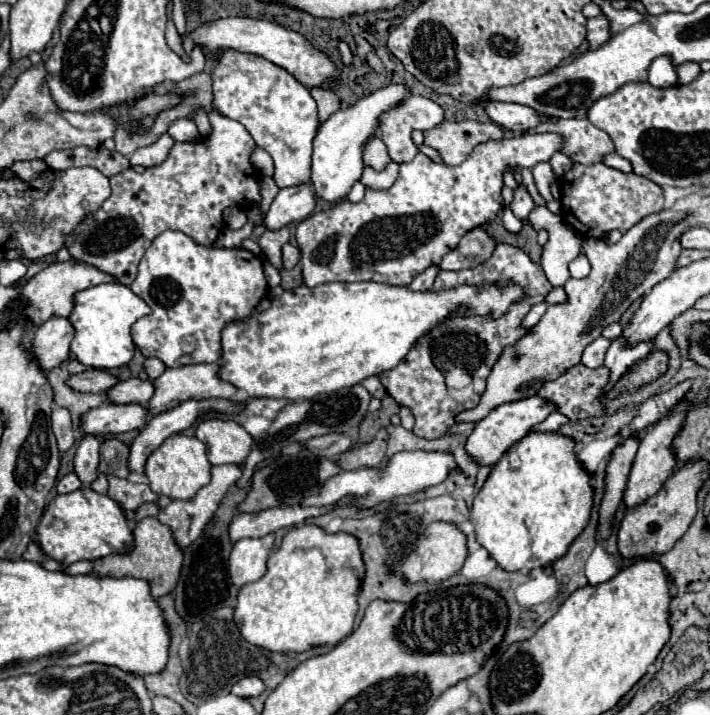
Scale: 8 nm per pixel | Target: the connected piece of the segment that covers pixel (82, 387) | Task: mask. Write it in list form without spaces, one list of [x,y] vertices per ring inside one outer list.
[[[90,368],[82,374],[74,374],[70,376],[68,384],[78,390],[78,392],[108,392],[120,378],[112,376],[110,372],[106,370],[96,370],[96,368]]]

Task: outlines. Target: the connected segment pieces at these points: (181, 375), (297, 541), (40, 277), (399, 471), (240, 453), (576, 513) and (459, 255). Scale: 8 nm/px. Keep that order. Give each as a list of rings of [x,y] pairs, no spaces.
[[[192,364],[192,366],[180,366],[180,368],[166,368],[166,372],[156,378],[156,394],[152,396],[152,400],[148,402],[148,408],[152,410],[152,414],[160,414],[166,410],[176,408],[178,404],[190,400],[190,398],[232,398],[238,388],[232,386],[230,382],[220,380],[218,376],[220,372],[220,364]]]
[[[306,524],[292,528],[282,546],[272,552],[268,560],[268,572],[238,592],[238,604],[234,608],[234,622],[242,638],[254,646],[266,648],[270,652],[306,652],[312,646],[336,646],[354,628],[356,598],[360,596],[360,578],[364,578],[364,562],[360,562],[360,546],[350,534],[328,534],[318,526]]]
[[[70,258],[66,262],[54,262],[54,264],[46,266],[42,272],[38,272],[34,278],[30,278],[24,284],[20,294],[24,294],[24,298],[28,298],[28,304],[32,306],[32,322],[36,322],[36,326],[40,326],[42,322],[46,322],[52,316],[70,316],[70,312],[74,308],[74,294],[80,290],[86,290],[90,286],[102,284],[102,282],[116,282],[116,278],[98,270],[92,264]]]
[[[406,450],[406,452],[396,452],[386,466],[382,468],[358,468],[358,470],[346,470],[330,480],[320,488],[320,492],[306,496],[300,504],[302,506],[336,506],[342,498],[352,496],[350,506],[364,510],[378,506],[382,502],[392,502],[398,496],[410,496],[416,494],[428,486],[436,486],[444,482],[452,472],[458,472],[458,464],[450,452],[426,452],[426,450]]]
[[[204,420],[196,430],[196,438],[206,444],[212,466],[242,464],[252,448],[252,436],[234,420]]]
[[[554,432],[526,434],[520,442],[516,442],[502,454],[474,498],[470,522],[474,524],[476,542],[486,548],[490,558],[494,558],[496,564],[506,572],[546,568],[566,554],[568,546],[580,536],[590,520],[592,486],[588,484],[588,480],[588,472],[580,466],[580,462],[576,462],[572,438]]]
[[[482,228],[470,230],[456,250],[448,252],[442,262],[440,270],[466,270],[466,268],[476,268],[478,264],[486,262],[492,256],[492,250],[496,248],[496,240],[490,238]]]

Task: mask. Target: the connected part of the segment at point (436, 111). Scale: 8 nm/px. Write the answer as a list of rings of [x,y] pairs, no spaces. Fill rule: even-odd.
[[[412,96],[400,110],[392,110],[392,114],[384,114],[384,122],[380,122],[380,136],[388,146],[388,154],[392,162],[404,164],[416,156],[416,146],[410,138],[412,130],[430,130],[444,120],[444,110],[424,98]]]

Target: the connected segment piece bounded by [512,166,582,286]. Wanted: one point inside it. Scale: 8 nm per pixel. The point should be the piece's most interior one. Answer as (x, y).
(564, 243)

